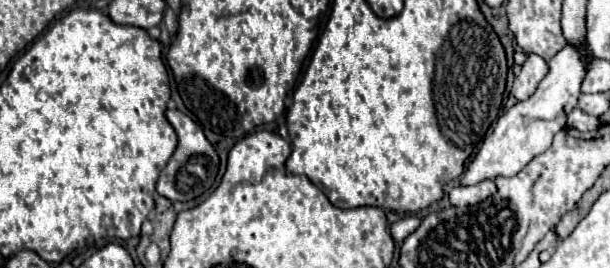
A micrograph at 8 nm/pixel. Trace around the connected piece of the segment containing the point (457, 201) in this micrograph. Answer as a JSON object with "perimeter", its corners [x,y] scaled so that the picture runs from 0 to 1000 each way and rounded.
{"perimeter":[[[789,675],[772,698],[749,690],[749,698],[736,705],[736,750],[743,772],[769,772],[769,765],[782,765],[782,757],[795,750],[811,713],[815,713],[815,698],[808,675]]]}

